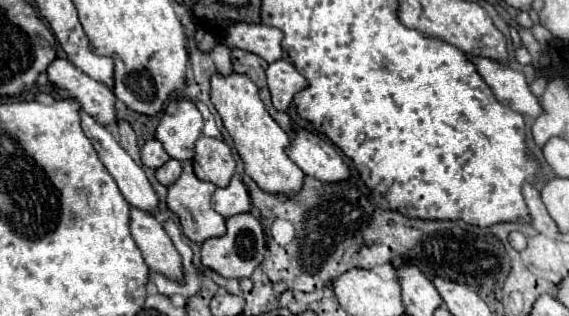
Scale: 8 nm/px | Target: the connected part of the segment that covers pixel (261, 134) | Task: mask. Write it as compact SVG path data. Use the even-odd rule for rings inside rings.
M215 74L211 80L211 102L217 108L227 132L235 142L239 156L245 162L245 172L257 182L257 186L267 194L295 196L303 188L305 174L287 156L287 146L291 144L291 138L265 110L253 80L243 74Z

